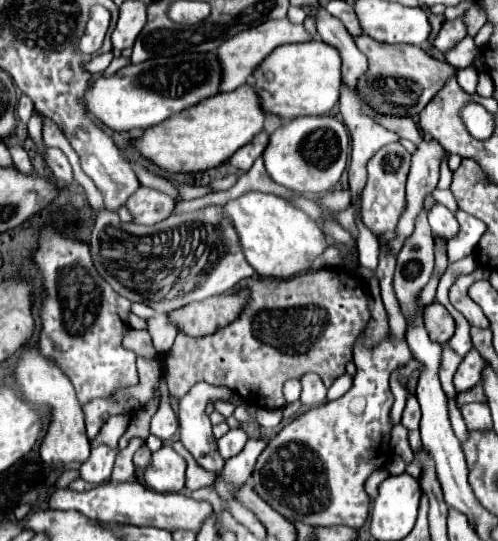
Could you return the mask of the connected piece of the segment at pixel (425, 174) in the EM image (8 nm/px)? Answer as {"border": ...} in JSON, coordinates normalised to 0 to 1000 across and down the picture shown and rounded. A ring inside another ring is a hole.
{"border":[[[847,261],[831,287],[827,287],[827,309],[815,338],[815,386],[799,409],[795,420],[795,438],[775,449],[775,460],[795,475],[799,464],[807,460],[811,445],[823,438],[823,427],[835,416],[835,401],[843,397],[851,383],[851,368],[867,360],[880,338],[880,309],[892,290],[892,275],[867,261],[855,264]]]}

